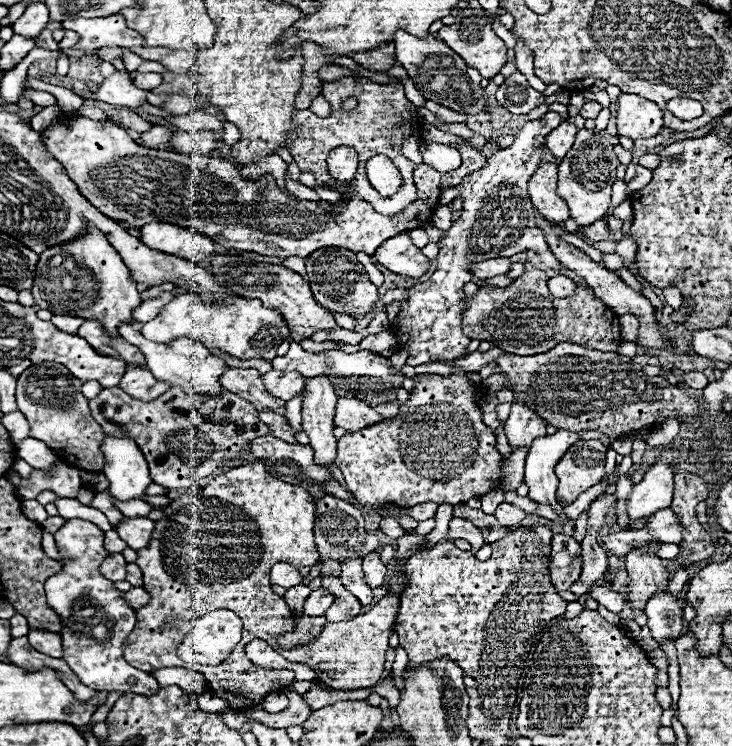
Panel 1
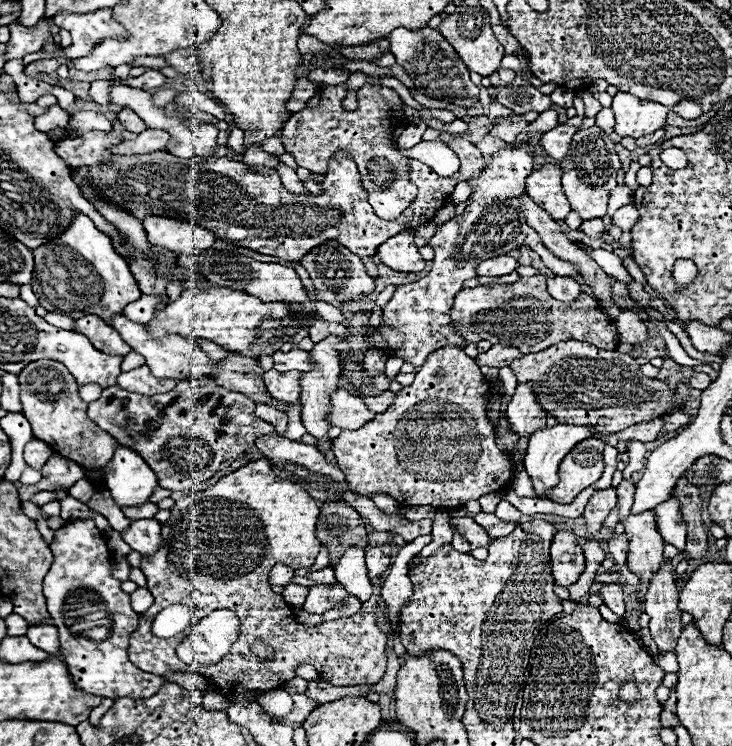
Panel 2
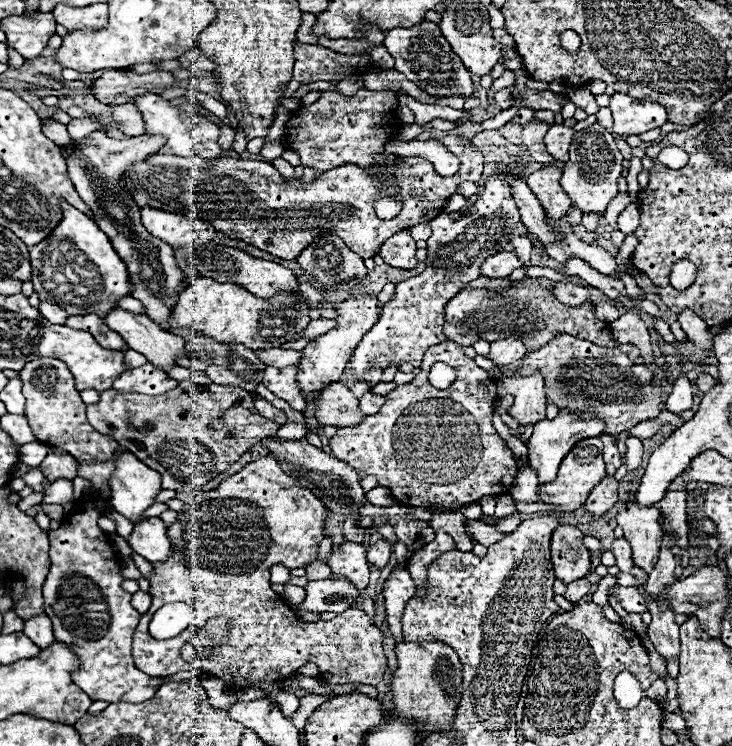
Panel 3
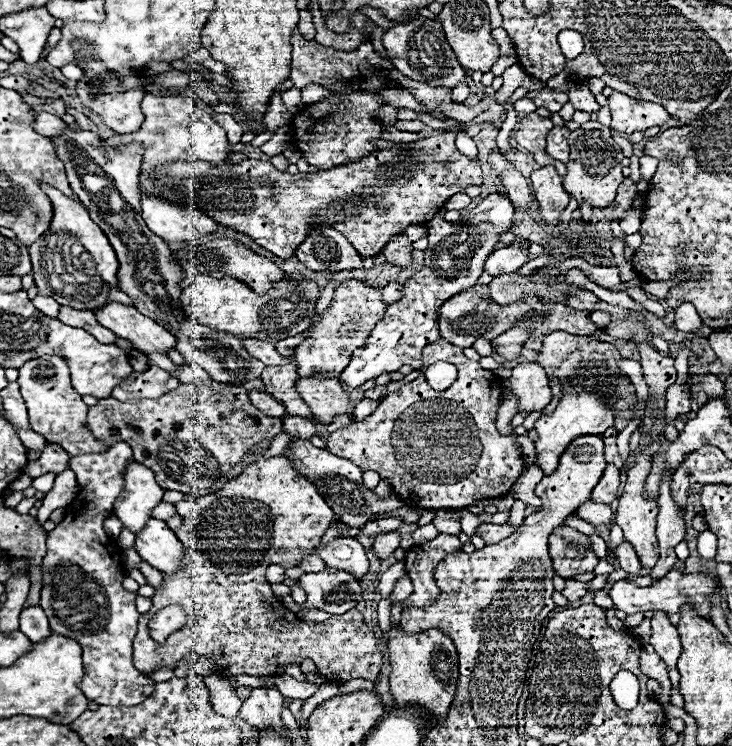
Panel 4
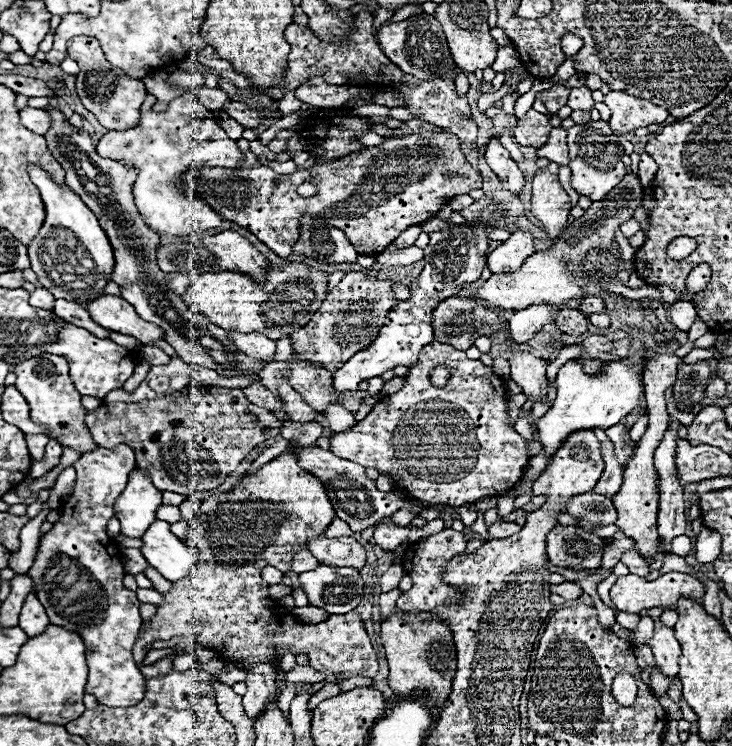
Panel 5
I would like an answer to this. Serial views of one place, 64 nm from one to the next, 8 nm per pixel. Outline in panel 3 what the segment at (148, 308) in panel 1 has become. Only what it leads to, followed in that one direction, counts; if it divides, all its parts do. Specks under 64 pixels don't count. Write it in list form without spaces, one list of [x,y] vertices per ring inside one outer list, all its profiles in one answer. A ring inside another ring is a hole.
[[[126,296],[118,301],[118,306],[128,312],[135,314],[145,315],[145,308],[141,301],[131,297]]]

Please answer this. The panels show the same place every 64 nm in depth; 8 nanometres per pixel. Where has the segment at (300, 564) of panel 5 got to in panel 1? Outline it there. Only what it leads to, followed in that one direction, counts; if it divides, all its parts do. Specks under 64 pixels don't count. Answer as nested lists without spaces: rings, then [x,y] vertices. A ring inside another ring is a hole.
[[[320,576],[320,578],[324,582],[324,588],[334,596],[334,604],[326,612],[328,622],[352,620],[362,612],[362,604],[358,602],[358,598],[354,598],[354,594],[350,594],[344,588],[340,578],[334,578],[334,576]]]

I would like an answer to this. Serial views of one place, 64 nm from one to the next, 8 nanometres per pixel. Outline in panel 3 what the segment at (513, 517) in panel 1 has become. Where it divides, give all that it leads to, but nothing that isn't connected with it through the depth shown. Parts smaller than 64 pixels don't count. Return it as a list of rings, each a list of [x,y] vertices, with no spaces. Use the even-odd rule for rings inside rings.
[[[508,494],[500,496],[498,502],[496,502],[496,514],[494,514],[494,516],[498,516],[498,518],[506,518],[506,516],[512,516],[512,514],[516,514],[516,506],[514,506],[512,498],[510,498]]]

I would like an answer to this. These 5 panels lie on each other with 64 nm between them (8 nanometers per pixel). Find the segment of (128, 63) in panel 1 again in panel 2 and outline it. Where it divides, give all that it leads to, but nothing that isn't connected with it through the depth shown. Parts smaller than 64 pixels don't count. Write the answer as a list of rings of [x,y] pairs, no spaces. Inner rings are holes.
[[[155,56],[136,57],[130,65],[131,67],[145,66],[151,69],[159,69],[169,66],[162,57]]]

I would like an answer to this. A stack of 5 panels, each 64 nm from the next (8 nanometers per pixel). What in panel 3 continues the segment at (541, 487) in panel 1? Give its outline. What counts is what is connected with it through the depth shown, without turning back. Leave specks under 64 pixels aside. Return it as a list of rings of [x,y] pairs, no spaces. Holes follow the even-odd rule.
[[[558,414],[554,420],[542,420],[534,426],[534,432],[528,440],[530,452],[528,452],[528,466],[538,474],[538,484],[546,484],[546,482],[554,482],[558,466],[562,462],[562,458],[574,448],[574,442],[580,442],[582,438],[592,438],[592,436],[600,436],[604,430],[604,422],[600,420],[580,420],[574,414]]]

